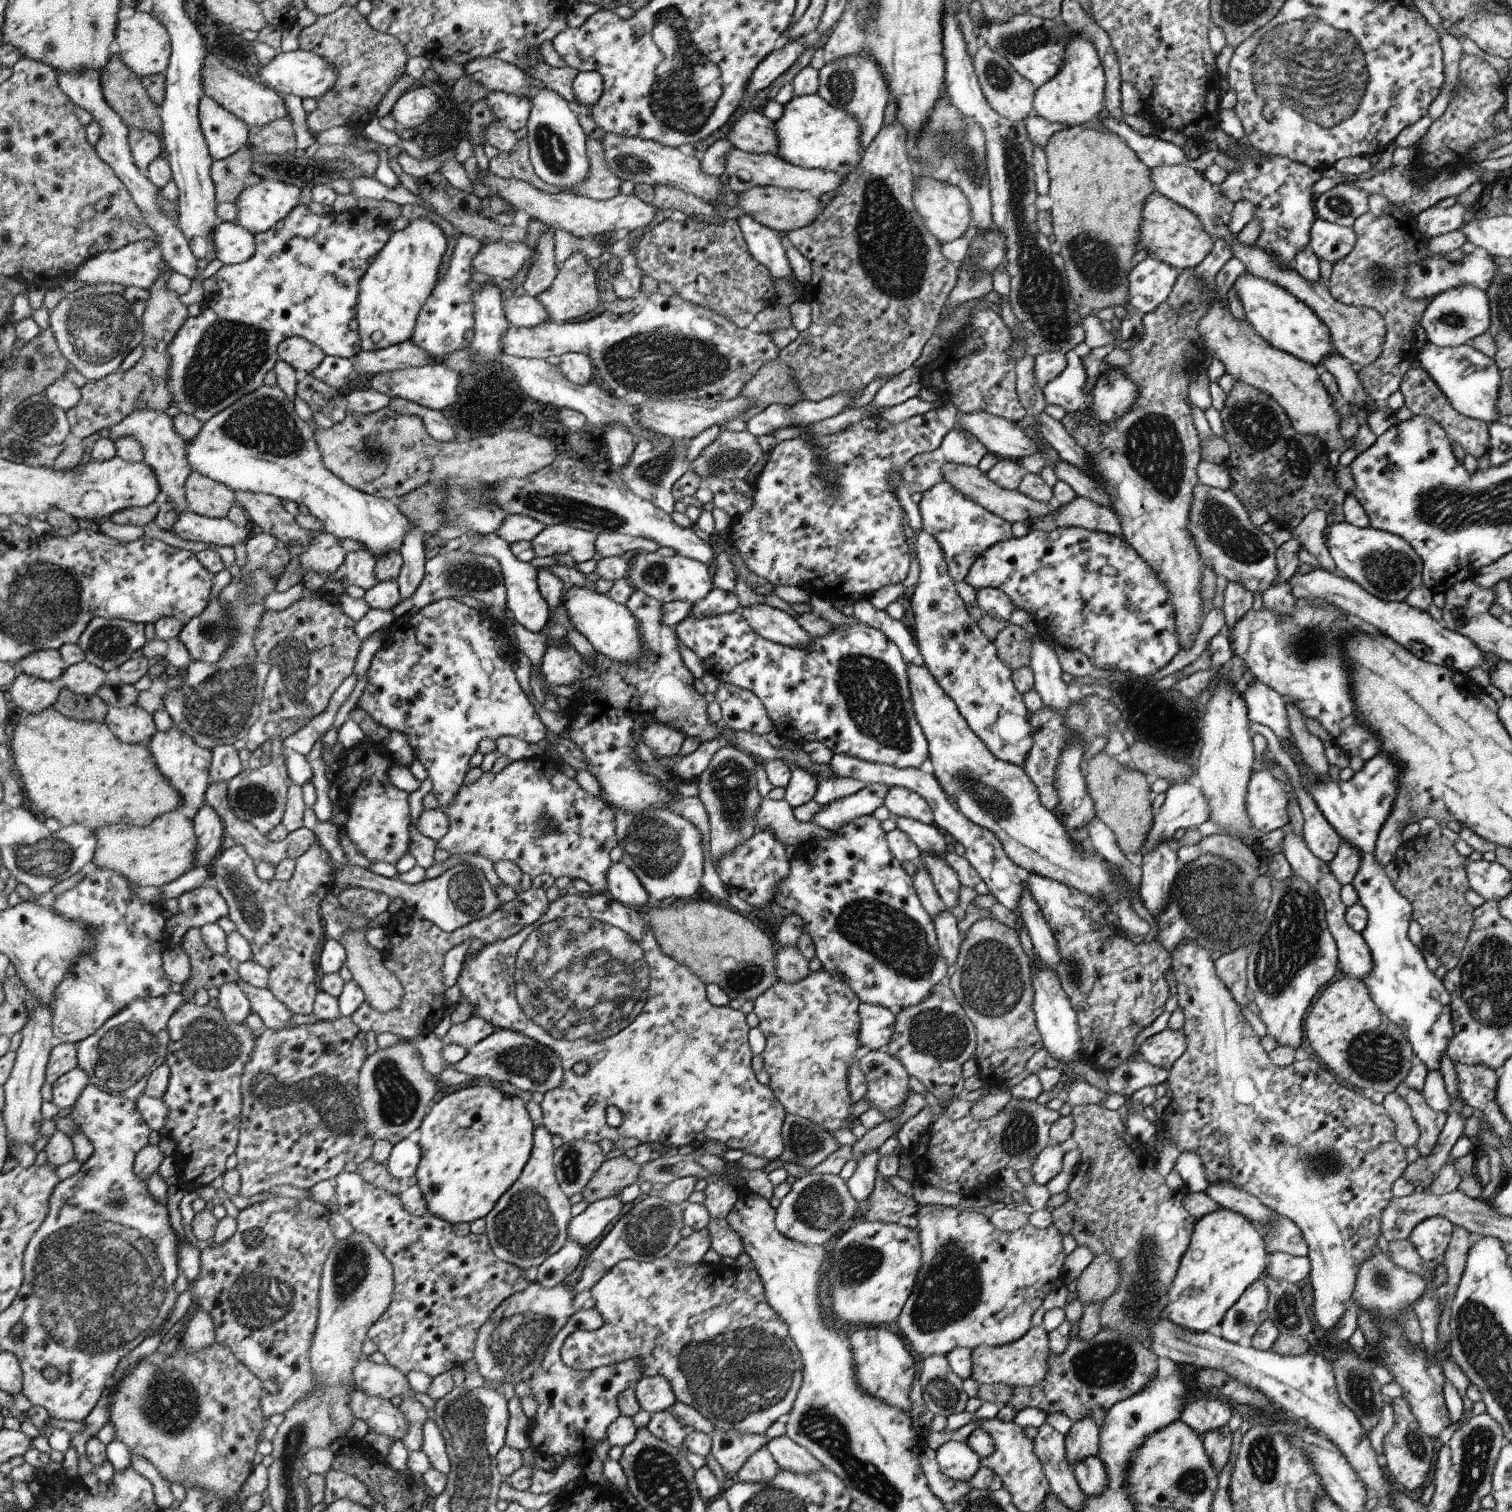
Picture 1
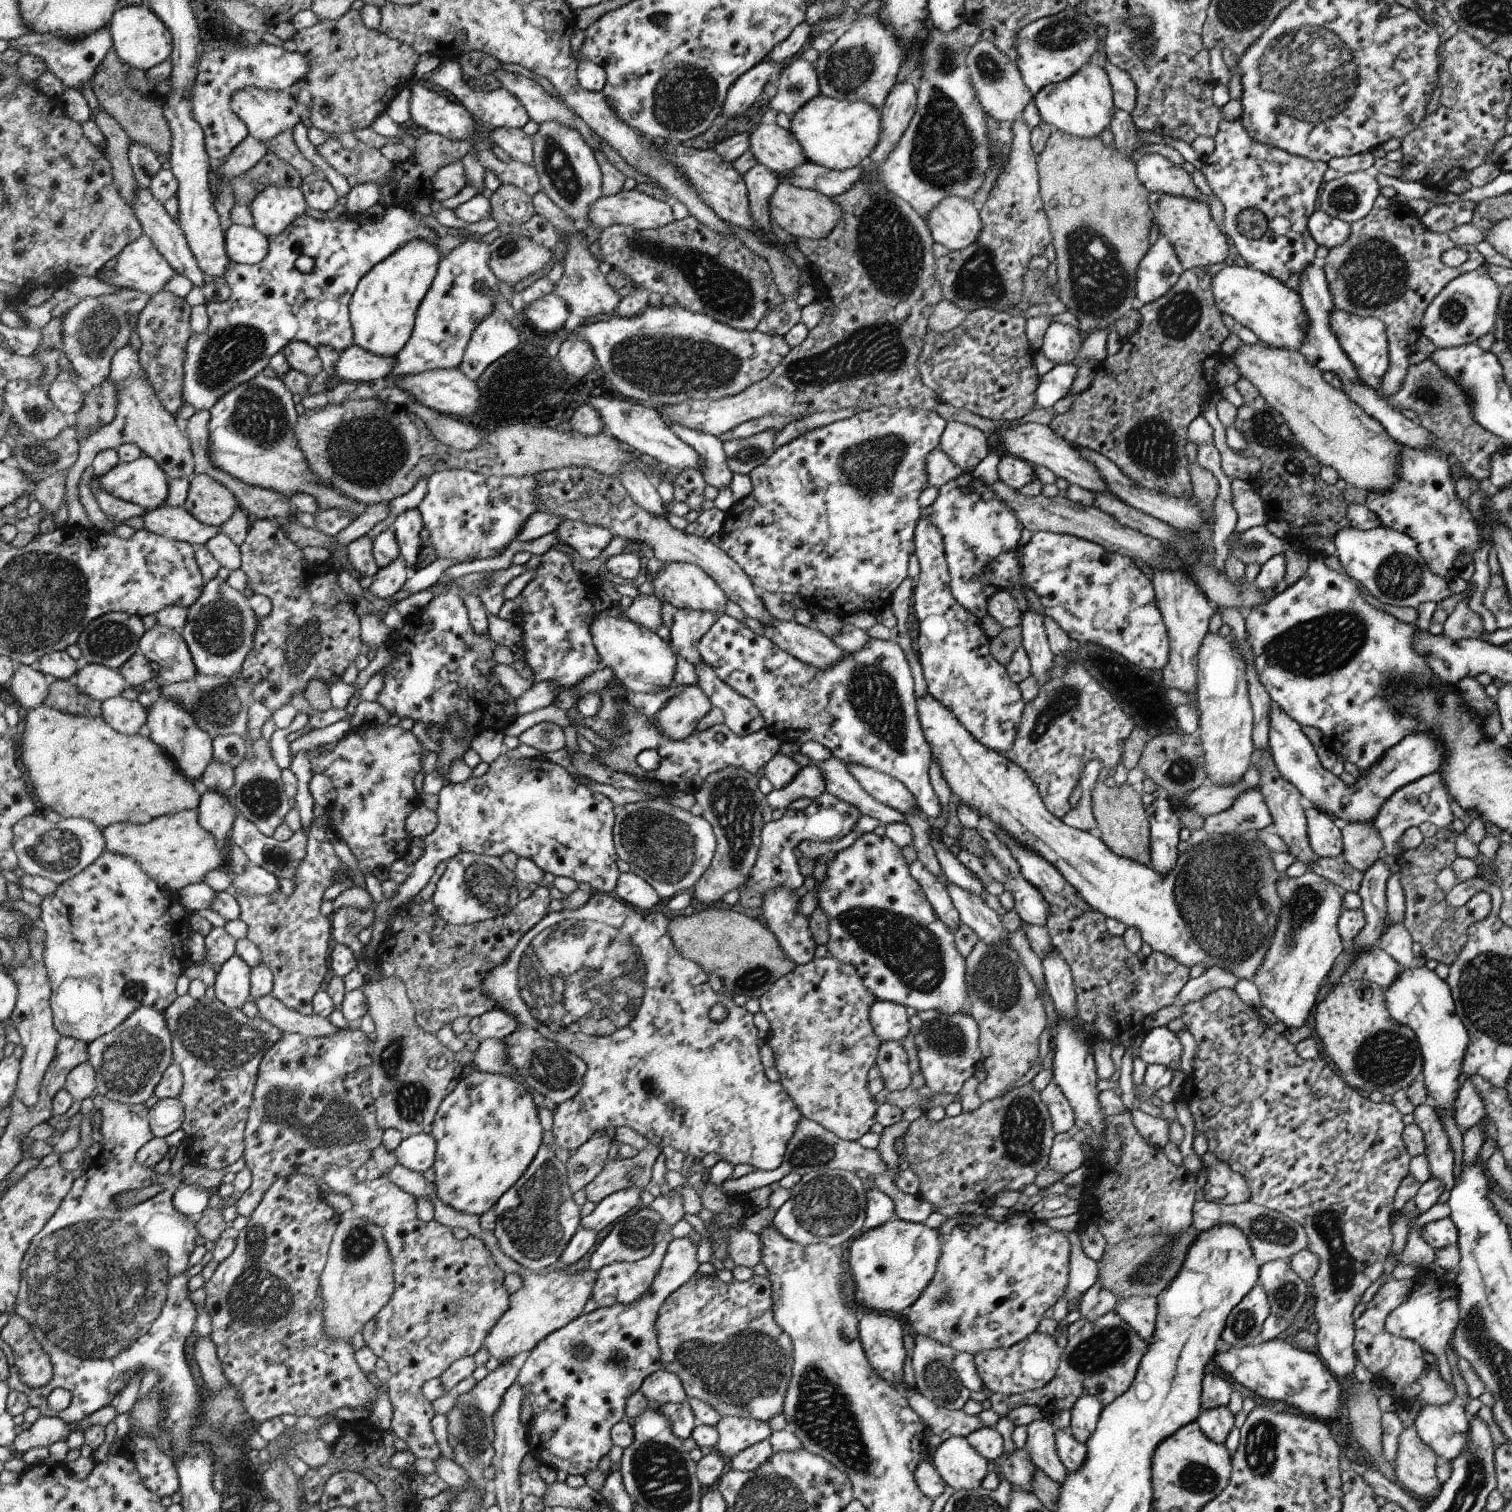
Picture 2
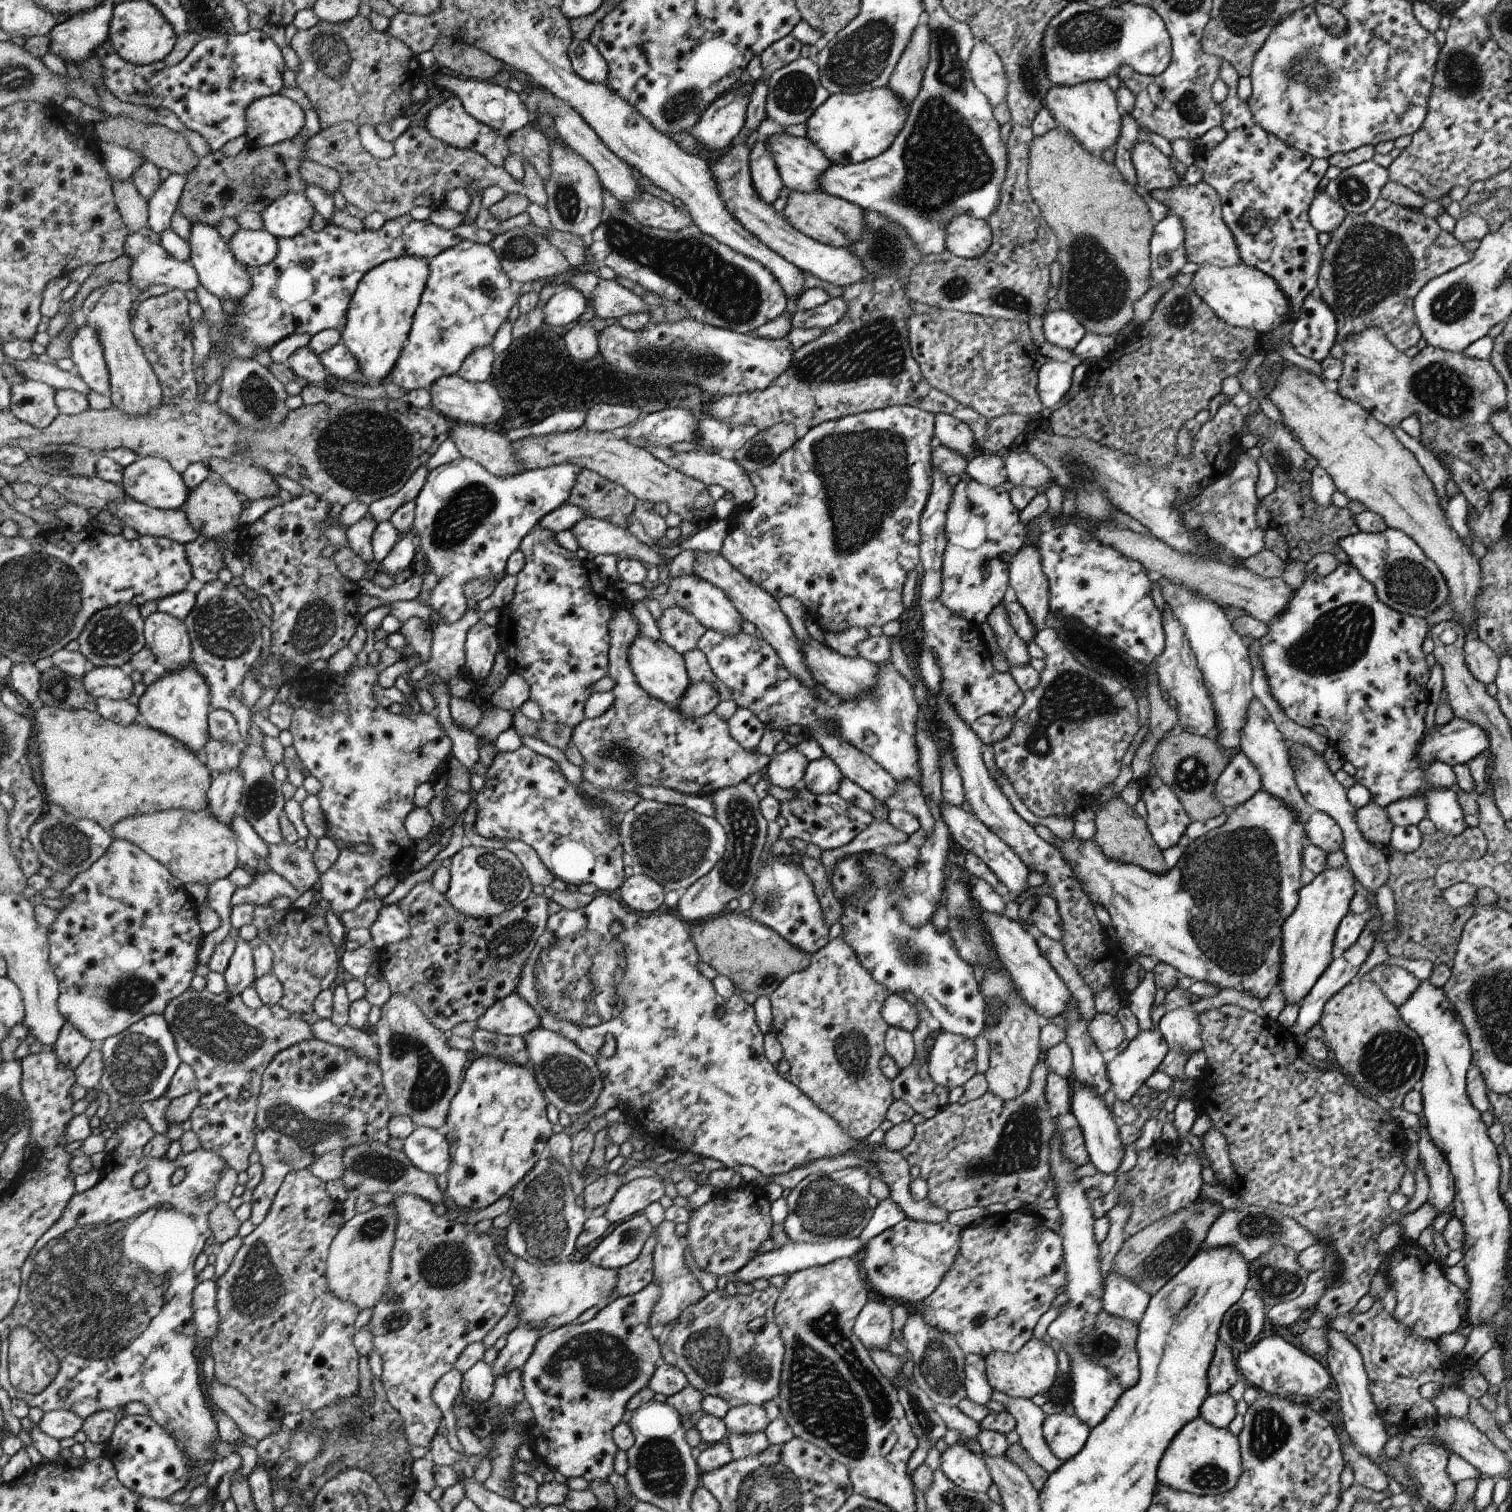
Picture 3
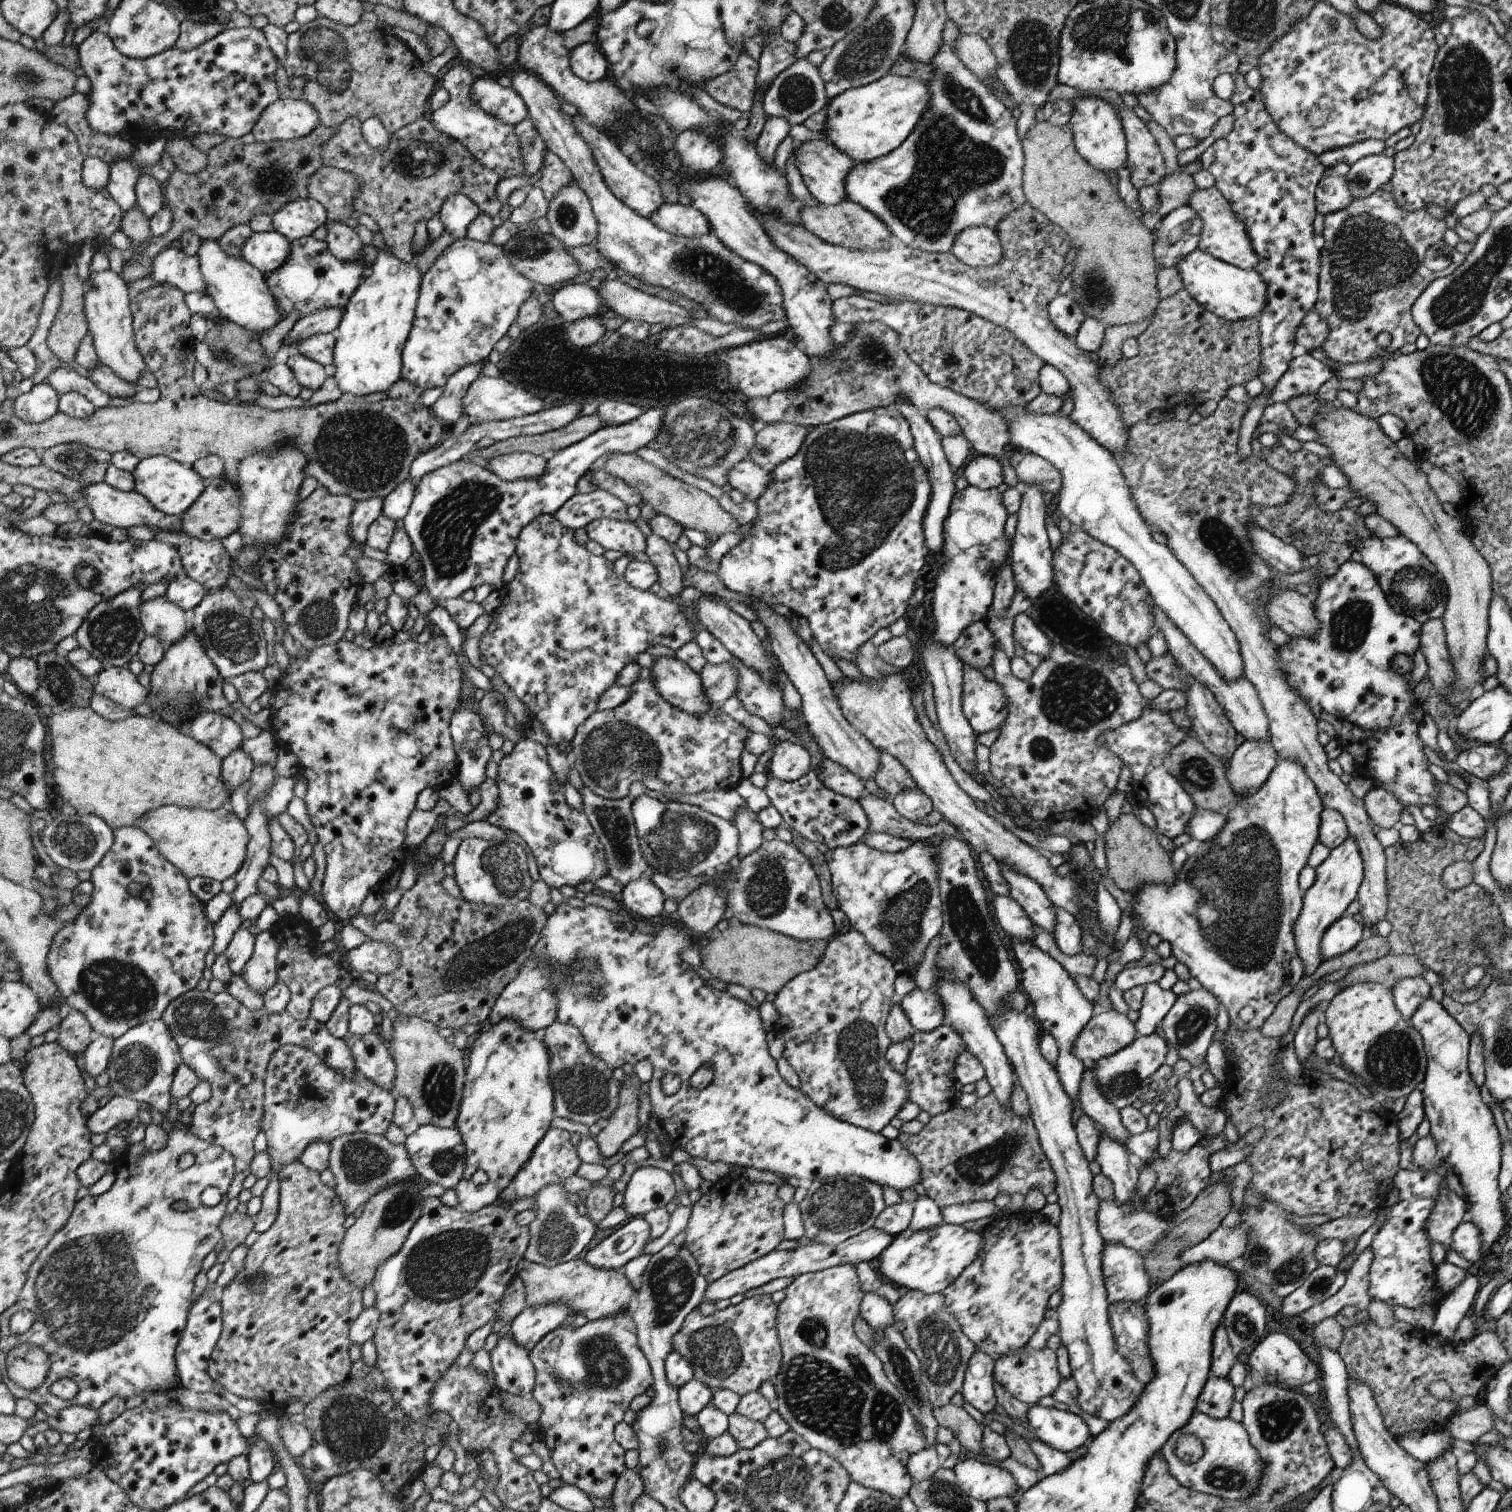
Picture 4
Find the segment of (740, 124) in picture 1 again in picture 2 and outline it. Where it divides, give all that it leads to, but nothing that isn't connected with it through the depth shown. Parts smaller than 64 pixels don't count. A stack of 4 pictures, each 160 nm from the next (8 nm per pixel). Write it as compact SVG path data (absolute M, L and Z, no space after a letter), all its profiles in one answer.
M764 120L751 128L749 150L758 163L778 176L808 161L793 134L776 121Z

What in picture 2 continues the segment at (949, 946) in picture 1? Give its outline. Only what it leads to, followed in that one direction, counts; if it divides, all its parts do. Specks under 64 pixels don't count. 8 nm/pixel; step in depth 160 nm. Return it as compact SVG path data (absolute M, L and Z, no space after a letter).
M920 861L910 866L911 875L922 885L928 902L932 905L936 916L952 931L961 925L959 912L954 908L948 896L945 884L938 880Z

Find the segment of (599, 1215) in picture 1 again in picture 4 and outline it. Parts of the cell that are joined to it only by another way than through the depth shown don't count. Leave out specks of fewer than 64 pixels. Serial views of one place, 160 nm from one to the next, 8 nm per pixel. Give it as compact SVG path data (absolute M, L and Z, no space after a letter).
M657 1167L635 1170L623 1191L621 1206L631 1217L644 1216L647 1212L665 1208L677 1195L672 1175Z

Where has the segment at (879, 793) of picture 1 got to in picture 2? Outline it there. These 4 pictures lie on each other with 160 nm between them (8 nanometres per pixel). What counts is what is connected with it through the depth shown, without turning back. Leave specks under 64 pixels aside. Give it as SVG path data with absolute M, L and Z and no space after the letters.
M828 792L815 798L806 809L801 811L789 809L782 818L770 821L764 827L763 846L759 848L758 859L751 868L750 876L745 880L745 886L761 894L763 898L765 893L777 888L785 888L789 891L800 888L804 884L805 877L800 873L794 849L802 840L826 842L840 840L854 828L861 815L856 806Z

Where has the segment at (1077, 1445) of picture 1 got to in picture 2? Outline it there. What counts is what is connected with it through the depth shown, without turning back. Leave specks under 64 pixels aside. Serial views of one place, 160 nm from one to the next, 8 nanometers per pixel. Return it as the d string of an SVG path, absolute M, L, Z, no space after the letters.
M1094 1395L1080 1397L1075 1402L1071 1410L1069 1431L1076 1437L1076 1440L1086 1443L1094 1434L1103 1408L1100 1399Z

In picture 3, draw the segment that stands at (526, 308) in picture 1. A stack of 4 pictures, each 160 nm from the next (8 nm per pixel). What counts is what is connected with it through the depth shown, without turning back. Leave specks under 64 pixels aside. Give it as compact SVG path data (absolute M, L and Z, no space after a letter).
M562 286L543 308L544 320L550 326L568 326L587 311L589 302L580 291Z

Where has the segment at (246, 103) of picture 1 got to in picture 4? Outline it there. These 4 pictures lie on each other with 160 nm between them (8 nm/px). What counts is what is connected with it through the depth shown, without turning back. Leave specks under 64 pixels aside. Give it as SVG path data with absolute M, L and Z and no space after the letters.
M280 99L262 111L252 127L256 143L289 141L309 135L319 111L305 99Z

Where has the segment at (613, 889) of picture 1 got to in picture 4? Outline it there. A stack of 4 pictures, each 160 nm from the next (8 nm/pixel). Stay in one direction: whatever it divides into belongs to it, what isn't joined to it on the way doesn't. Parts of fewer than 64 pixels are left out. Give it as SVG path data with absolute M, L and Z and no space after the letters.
M649 874L631 880L621 891L620 904L637 919L658 918L665 901L664 893L652 882Z

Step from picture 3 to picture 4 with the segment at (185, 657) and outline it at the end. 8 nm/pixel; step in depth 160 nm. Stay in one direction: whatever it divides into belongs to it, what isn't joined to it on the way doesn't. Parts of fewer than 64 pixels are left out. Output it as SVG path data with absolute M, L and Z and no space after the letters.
M165 596L144 602L141 605L141 620L147 636L159 638L166 648L189 633L184 611Z

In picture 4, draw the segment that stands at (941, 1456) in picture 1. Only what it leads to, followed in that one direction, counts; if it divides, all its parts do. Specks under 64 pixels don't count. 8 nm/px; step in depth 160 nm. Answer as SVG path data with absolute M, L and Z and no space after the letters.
M976 1458L959 1460L952 1470L957 1485L974 1500L986 1502L996 1497L1012 1498L1018 1490L1010 1471Z

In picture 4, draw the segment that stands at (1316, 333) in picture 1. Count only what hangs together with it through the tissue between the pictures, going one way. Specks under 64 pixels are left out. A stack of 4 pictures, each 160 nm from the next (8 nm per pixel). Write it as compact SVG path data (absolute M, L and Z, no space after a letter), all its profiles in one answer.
M1198 248L1180 260L1176 268L1180 271L1184 289L1211 313L1229 321L1239 321L1260 316L1267 305L1267 284L1255 268L1238 268Z

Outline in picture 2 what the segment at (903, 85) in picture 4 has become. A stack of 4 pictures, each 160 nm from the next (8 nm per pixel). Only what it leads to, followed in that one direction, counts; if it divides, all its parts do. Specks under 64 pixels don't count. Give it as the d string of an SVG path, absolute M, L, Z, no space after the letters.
M820 94L793 114L789 131L803 148L808 161L843 171L868 160L879 142L881 128L882 112L870 103L836 100Z

